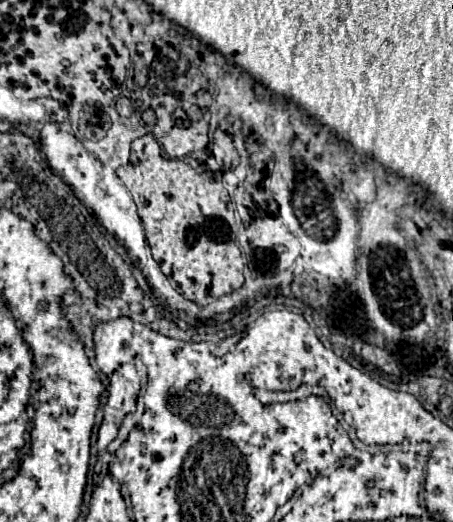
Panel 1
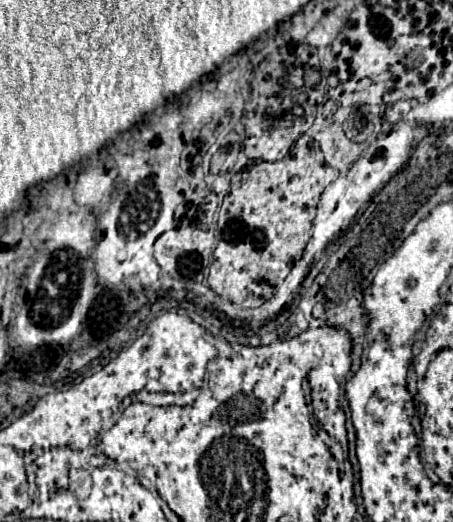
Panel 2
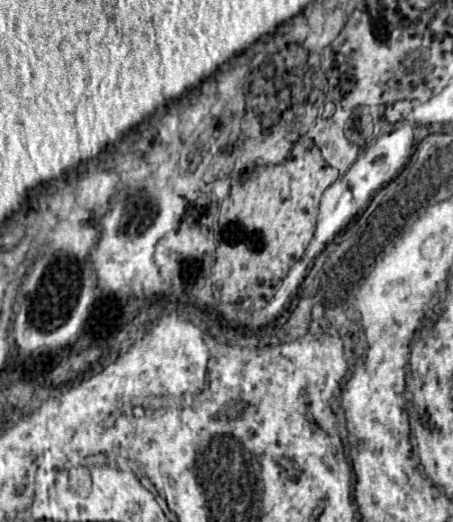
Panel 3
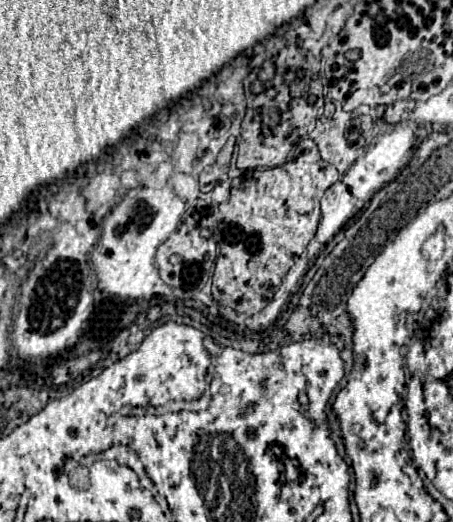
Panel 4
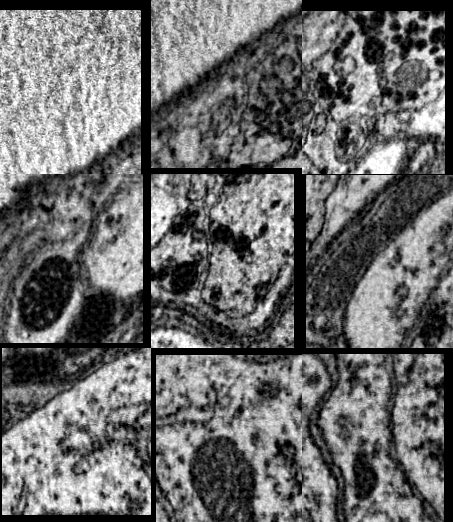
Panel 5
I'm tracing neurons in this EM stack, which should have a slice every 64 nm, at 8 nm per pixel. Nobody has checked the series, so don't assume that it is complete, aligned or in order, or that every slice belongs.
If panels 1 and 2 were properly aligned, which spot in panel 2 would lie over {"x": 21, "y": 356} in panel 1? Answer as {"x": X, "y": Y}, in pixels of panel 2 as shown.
{"x": 431, "y": 356}

